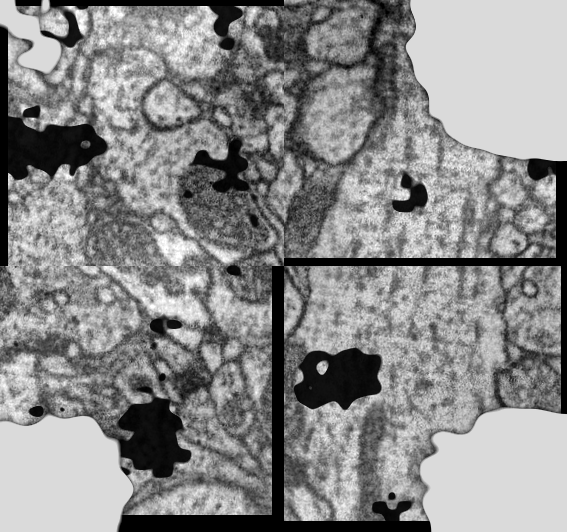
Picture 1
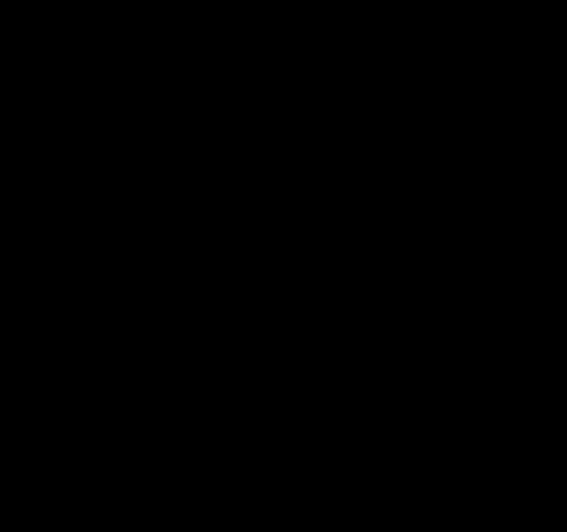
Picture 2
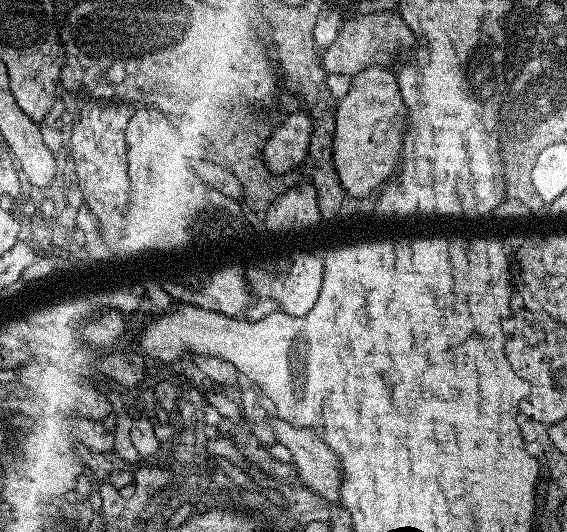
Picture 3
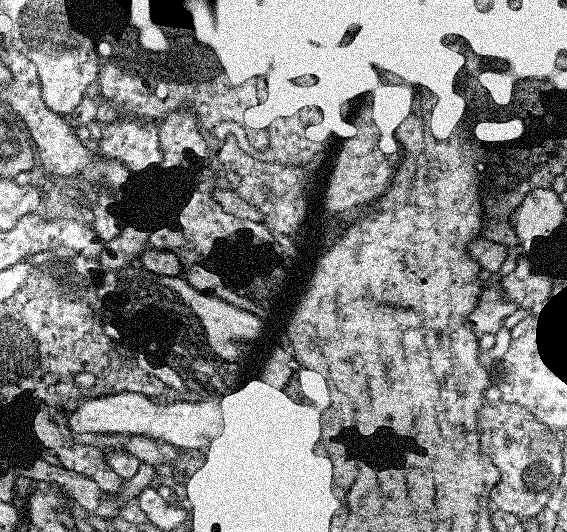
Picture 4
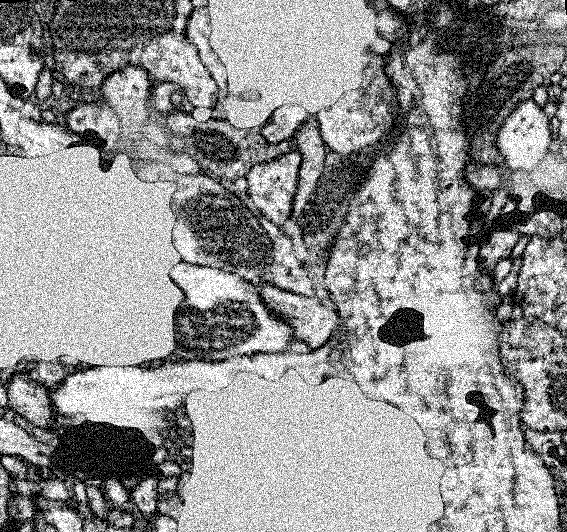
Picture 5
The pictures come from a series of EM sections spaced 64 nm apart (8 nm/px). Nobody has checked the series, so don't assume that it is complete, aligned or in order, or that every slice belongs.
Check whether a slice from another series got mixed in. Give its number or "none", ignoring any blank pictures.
none

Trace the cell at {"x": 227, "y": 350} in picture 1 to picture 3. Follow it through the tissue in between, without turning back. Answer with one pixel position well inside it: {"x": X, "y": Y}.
{"x": 265, "y": 306}

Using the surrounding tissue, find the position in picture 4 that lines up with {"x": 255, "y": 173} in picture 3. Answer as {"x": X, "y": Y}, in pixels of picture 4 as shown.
{"x": 286, "y": 207}

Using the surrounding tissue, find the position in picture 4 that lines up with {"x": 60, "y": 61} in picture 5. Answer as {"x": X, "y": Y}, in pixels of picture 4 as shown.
{"x": 109, "y": 80}

